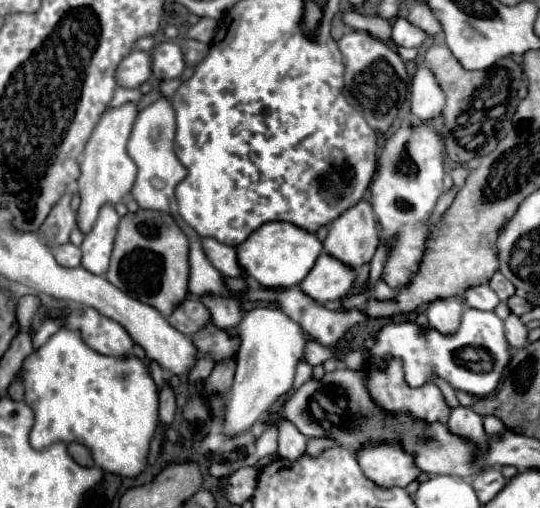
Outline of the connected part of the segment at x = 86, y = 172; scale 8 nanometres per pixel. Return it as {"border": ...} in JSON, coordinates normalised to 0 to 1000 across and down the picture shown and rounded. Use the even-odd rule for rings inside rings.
{"border":[[[231,201],[217,213],[198,213],[169,272],[157,283],[154,307],[150,307],[150,346],[143,354],[143,370],[146,370],[146,386],[150,386],[150,406],[143,417],[143,441],[150,449],[150,457],[165,457],[169,445],[180,433],[180,417],[191,402],[217,402],[224,390],[231,390],[250,358],[254,346],[254,327],[250,319],[239,311],[231,287],[235,287],[235,272],[243,264],[243,248],[254,232],[254,205],[250,201]]]}

